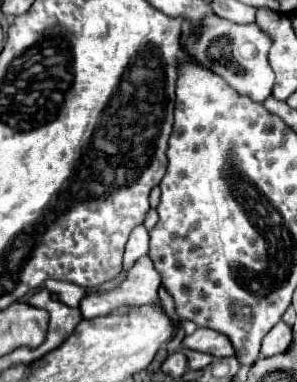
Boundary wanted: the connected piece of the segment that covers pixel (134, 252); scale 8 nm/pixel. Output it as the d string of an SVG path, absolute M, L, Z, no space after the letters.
M145 226L134 228L129 236L123 255L123 268L129 270L134 262L149 252L149 234Z

